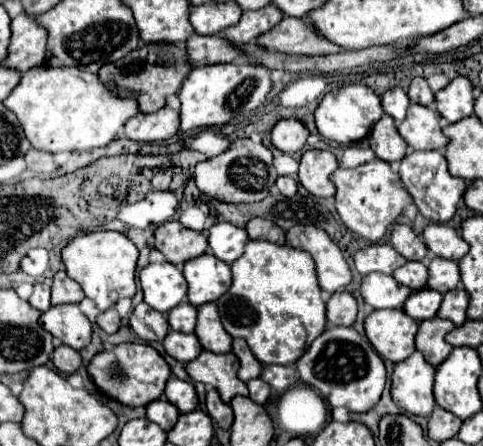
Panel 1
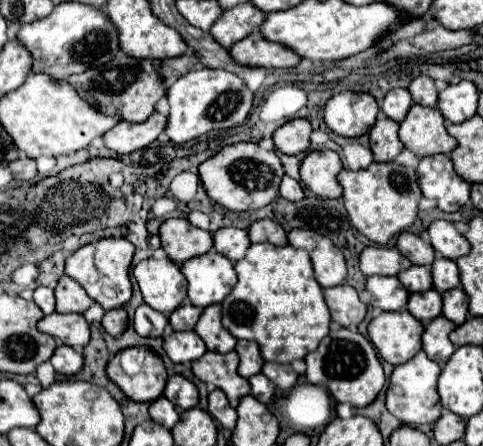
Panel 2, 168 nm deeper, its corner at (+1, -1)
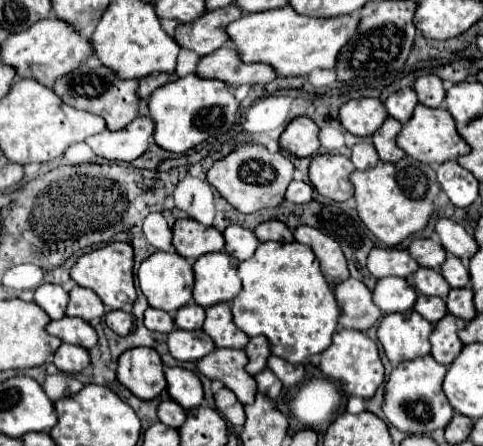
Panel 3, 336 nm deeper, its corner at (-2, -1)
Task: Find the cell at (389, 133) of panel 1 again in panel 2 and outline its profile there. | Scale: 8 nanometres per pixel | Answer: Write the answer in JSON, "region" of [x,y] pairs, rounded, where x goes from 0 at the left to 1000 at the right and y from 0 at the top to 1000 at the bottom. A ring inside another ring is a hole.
{"region":[[[787,256],[766,291],[766,332],[778,363],[812,363],[836,332],[824,309],[824,278]]]}

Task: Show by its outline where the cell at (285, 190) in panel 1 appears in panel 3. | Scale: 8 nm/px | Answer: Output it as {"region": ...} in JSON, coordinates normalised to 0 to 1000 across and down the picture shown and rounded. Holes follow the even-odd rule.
{"region":[[[607,404],[607,408],[598,413],[598,422],[594,422],[590,444],[594,444],[598,453],[611,453],[611,457],[631,457],[631,453],[644,453],[644,448],[648,448],[644,435],[648,435],[644,413],[623,408],[623,404]]]}

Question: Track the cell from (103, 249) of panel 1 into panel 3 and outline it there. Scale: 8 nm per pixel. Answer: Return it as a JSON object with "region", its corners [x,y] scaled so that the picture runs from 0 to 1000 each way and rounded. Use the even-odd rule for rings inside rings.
{"region":[[[234,543],[205,561],[188,561],[188,565],[172,570],[159,583],[159,592],[147,601],[147,623],[172,646],[188,646],[213,673],[222,695],[246,695],[255,682],[284,673],[284,650],[280,650],[280,632],[275,632],[275,592],[280,592],[280,583],[275,583],[271,547]]]}

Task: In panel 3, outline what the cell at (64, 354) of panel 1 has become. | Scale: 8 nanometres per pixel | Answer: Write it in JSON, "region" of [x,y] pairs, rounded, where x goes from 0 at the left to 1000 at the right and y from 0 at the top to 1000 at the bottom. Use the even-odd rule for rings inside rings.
{"region":[[[126,771],[110,803],[110,816],[135,839],[172,834],[184,821],[184,812],[188,812],[184,789],[168,776],[151,776],[151,771]]]}

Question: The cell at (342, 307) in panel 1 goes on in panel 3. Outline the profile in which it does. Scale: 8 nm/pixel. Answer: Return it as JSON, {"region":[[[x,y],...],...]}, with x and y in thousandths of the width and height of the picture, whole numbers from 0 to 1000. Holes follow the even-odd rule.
{"region":[[[735,623],[702,632],[689,655],[706,691],[702,709],[706,735],[756,744],[793,709],[793,700],[776,686],[764,646]]]}

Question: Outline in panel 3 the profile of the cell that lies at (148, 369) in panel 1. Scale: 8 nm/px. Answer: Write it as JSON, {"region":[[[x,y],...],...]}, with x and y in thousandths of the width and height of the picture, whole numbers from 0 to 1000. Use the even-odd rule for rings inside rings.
{"region":[[[271,780],[246,798],[242,816],[242,852],[292,897],[325,892],[346,865],[337,816],[321,785]]]}

